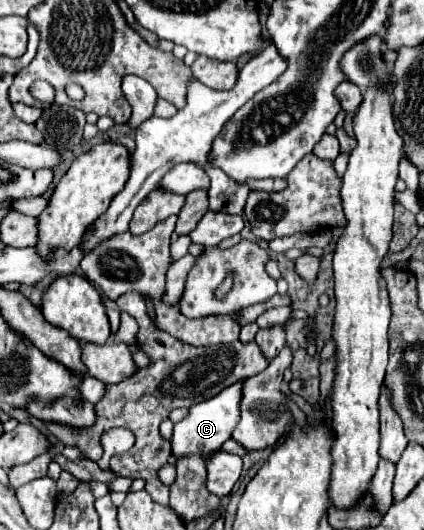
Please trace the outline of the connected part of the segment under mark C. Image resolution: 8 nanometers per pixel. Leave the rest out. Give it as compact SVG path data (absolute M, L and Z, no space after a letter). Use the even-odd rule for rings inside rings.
M242 382L238 386L230 386L230 390L224 390L218 394L218 398L210 398L210 402L202 402L190 408L190 414L174 424L174 432L170 438L172 444L172 454L168 458L168 464L174 464L182 456L206 456L214 450L218 450L232 434L232 426L238 420L238 402L240 402L240 392L242 392Z

